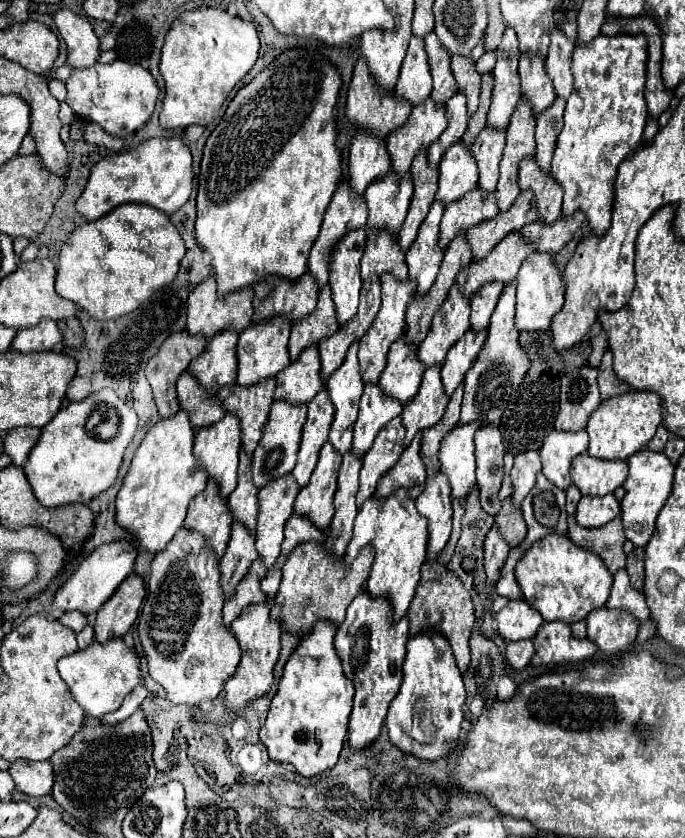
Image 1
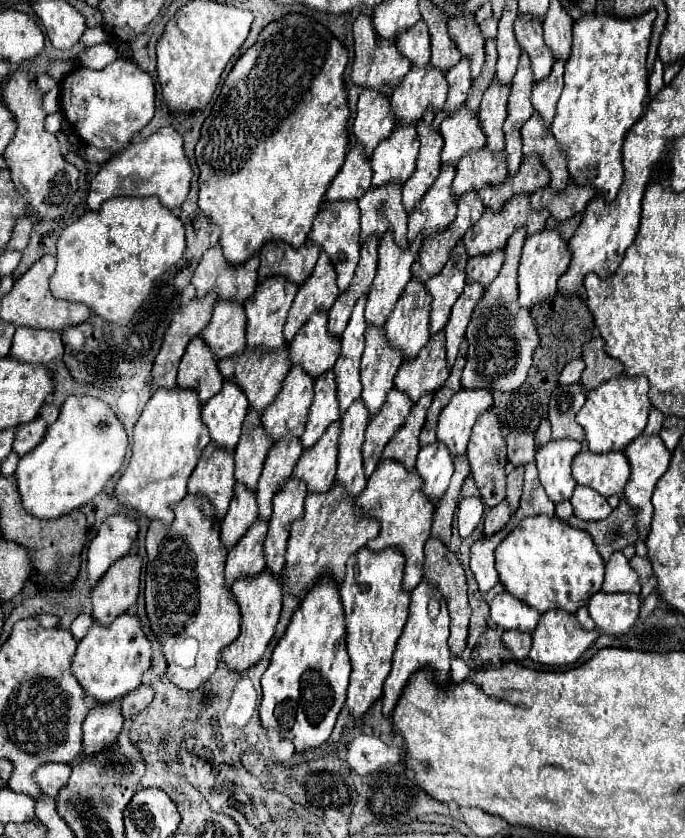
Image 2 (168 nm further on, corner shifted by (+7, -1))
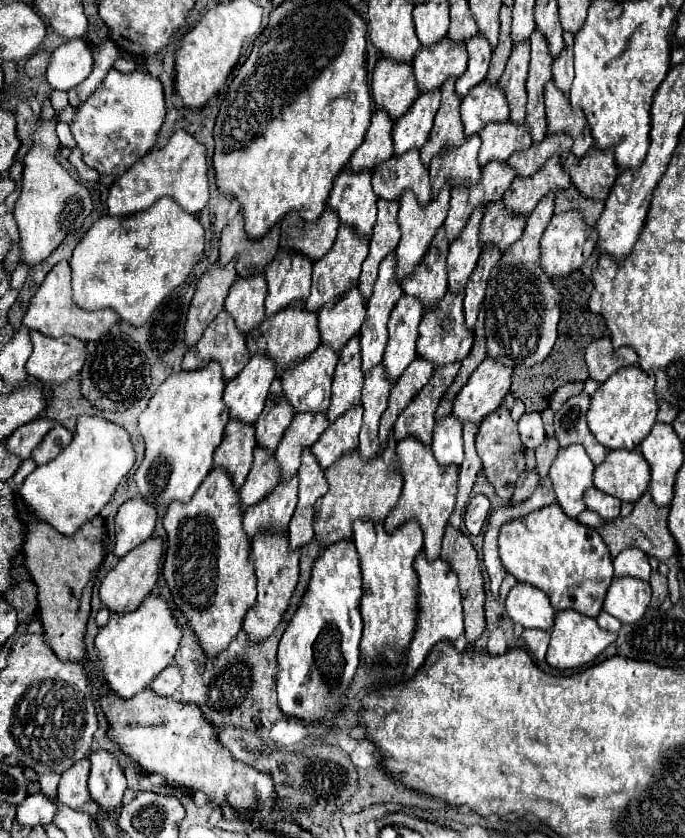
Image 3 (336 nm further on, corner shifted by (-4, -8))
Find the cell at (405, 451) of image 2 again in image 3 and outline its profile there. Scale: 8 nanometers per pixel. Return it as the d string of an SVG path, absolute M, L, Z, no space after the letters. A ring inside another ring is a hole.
M453 363L453 367L441 367L437 375L431 377L429 385L425 385L425 391L409 403L409 407L399 415L397 425L393 429L395 441L403 441L405 437L415 437L423 445L431 445L433 427L435 427L435 409L439 407L441 397L451 387L461 363Z

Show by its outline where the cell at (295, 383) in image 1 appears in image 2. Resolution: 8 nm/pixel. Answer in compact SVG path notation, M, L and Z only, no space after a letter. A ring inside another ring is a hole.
M316 312L290 342L292 364L302 364L314 378L328 372L340 352L340 340L330 340L330 332L326 332L326 320L328 312Z

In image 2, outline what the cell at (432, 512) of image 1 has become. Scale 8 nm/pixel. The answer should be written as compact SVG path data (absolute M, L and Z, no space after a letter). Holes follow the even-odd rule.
M434 440L434 444L428 444L428 448L420 448L416 470L424 480L422 490L432 498L432 502L438 502L444 496L454 472L452 456L446 444Z

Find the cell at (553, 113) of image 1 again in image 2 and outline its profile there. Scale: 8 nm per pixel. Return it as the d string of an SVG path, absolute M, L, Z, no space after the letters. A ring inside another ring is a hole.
M558 60L554 62L550 76L542 80L542 84L534 84L534 90L532 90L532 106L544 116L546 126L552 124L552 118L556 112L556 104L558 104L562 86L564 86L562 76L564 76L564 64L562 60Z

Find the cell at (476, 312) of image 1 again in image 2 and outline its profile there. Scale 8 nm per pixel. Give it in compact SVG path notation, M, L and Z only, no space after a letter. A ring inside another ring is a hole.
M504 248L502 252L490 252L490 256L470 256L466 266L466 280L480 282L486 288L498 276L502 262L504 262Z

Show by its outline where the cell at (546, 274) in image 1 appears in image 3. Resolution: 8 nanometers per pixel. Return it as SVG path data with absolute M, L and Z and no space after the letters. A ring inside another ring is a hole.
M567 211L561 215L553 215L549 227L541 237L541 269L549 279L565 277L577 271L593 253L597 245L597 233L593 227L585 225L577 211Z

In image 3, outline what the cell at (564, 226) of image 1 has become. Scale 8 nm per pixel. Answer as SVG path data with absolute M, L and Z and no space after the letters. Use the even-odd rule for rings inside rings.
M599 149L589 151L589 155L581 159L581 163L577 163L577 159L573 159L573 153L569 153L569 159L563 161L563 167L569 173L575 189L583 197L595 201L605 201L609 197L609 191L619 175L611 151Z

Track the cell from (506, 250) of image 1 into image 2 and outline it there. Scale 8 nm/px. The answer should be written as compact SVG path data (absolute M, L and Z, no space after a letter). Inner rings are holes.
M514 196L502 212L482 212L482 218L466 232L464 246L468 256L486 254L496 248L506 246L508 238L518 226L526 226L528 234L540 232L546 226L550 210L530 208L530 196Z

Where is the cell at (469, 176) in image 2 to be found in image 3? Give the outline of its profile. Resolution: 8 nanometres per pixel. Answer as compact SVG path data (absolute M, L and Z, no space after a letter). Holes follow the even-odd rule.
M489 123L485 131L481 131L481 151L479 151L479 167L485 167L491 161L505 163L513 151L523 151L533 145L529 139L529 131L525 125L513 127L513 123Z

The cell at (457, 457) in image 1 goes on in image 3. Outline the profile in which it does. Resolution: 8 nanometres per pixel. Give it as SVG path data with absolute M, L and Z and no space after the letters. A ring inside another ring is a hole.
M485 359L471 375L453 403L453 417L457 421L481 425L481 421L497 411L509 393L511 367L503 367L493 359Z

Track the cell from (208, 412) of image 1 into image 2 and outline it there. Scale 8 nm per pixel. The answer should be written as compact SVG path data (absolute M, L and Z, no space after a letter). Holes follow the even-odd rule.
M202 336L190 340L180 368L178 368L178 386L180 388L196 388L200 402L208 402L222 388L222 374L218 370L218 360L214 360L214 352L206 348Z

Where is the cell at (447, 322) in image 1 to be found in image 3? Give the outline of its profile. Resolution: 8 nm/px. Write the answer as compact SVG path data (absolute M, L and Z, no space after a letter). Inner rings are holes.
M473 215L469 227L465 227L461 239L449 247L447 255L447 273L449 273L449 289L459 295L469 283L469 275L473 273L477 259L481 255L479 249L479 225L483 215Z

